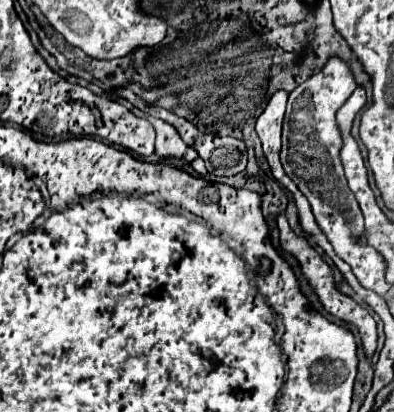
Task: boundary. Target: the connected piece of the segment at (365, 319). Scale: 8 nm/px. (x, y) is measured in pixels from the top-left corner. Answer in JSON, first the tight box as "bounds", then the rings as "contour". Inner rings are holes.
{"bounds":[319,293,377,357],"contour":[[[329,293],[329,297],[319,297],[319,299],[331,315],[359,329],[365,353],[367,357],[371,357],[377,347],[377,333],[375,333],[375,319],[369,315],[369,311],[363,309],[357,301],[353,301],[345,293]]]}

